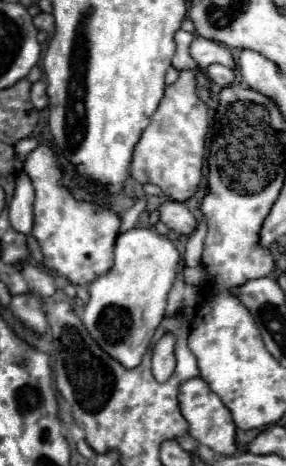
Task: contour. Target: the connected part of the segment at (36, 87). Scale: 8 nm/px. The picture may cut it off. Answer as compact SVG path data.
M39 80L39 82L35 82L31 86L31 102L33 102L33 106L37 110L43 110L47 106L47 102L49 102L49 98L47 98L47 84L43 80Z

